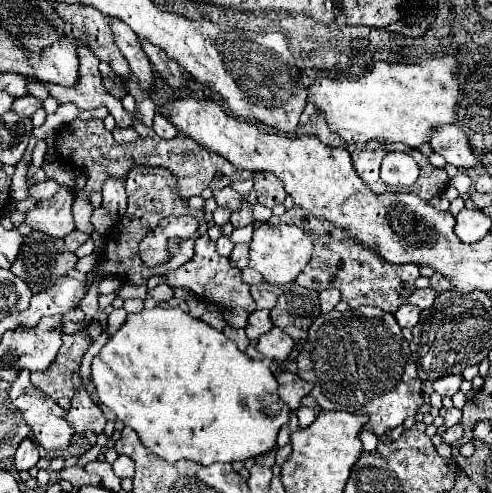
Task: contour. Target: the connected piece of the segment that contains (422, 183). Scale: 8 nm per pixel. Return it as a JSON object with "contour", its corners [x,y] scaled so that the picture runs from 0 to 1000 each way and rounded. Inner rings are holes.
{"contour":[[[841,302],[833,314],[846,323],[846,331],[854,339],[854,359],[833,379],[833,387],[837,391],[850,391],[858,404],[874,408],[882,396],[896,394],[907,383],[911,355],[907,355],[902,343],[878,339],[878,331],[870,331],[870,318],[858,314],[850,302]]]}

